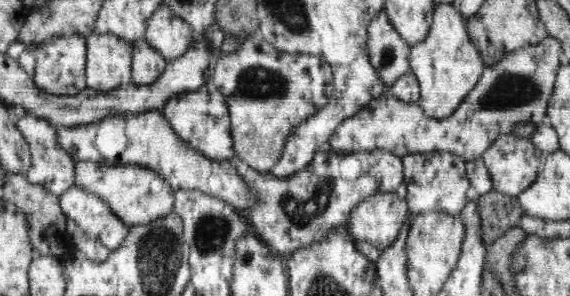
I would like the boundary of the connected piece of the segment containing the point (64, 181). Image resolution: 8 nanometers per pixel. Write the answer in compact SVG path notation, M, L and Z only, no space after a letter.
M29 113L19 119L16 126L27 140L31 150L31 165L25 173L27 179L33 185L41 185L58 196L73 186L76 162L58 142L56 127L49 120Z

